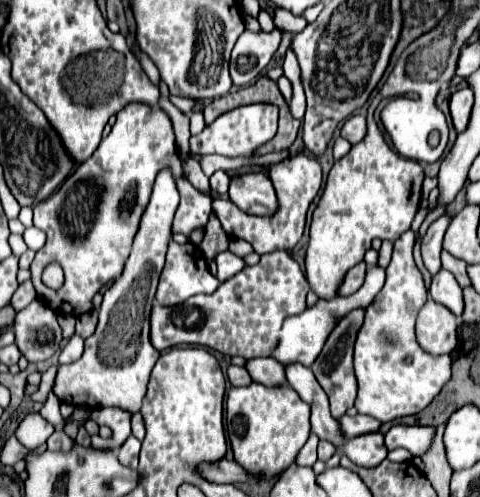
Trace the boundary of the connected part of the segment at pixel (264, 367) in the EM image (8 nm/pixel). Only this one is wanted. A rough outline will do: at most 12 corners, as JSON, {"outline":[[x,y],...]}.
{"outline":[[251,358],[247,370],[253,382],[287,384],[283,364],[275,358]]}

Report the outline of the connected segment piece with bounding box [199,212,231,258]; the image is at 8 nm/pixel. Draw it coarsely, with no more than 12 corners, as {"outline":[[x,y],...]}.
{"outline":[[211,212],[199,250],[215,258],[229,248],[231,238]]}

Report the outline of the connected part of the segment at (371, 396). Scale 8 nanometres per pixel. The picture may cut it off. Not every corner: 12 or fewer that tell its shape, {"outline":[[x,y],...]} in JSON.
{"outline":[[411,230],[367,306],[353,368],[359,414],[421,412],[450,355],[415,340],[427,302]]}

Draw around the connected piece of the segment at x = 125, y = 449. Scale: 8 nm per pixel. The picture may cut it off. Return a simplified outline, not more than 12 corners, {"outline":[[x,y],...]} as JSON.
{"outline":[[131,434],[119,448],[119,462],[137,468],[141,442]]}

